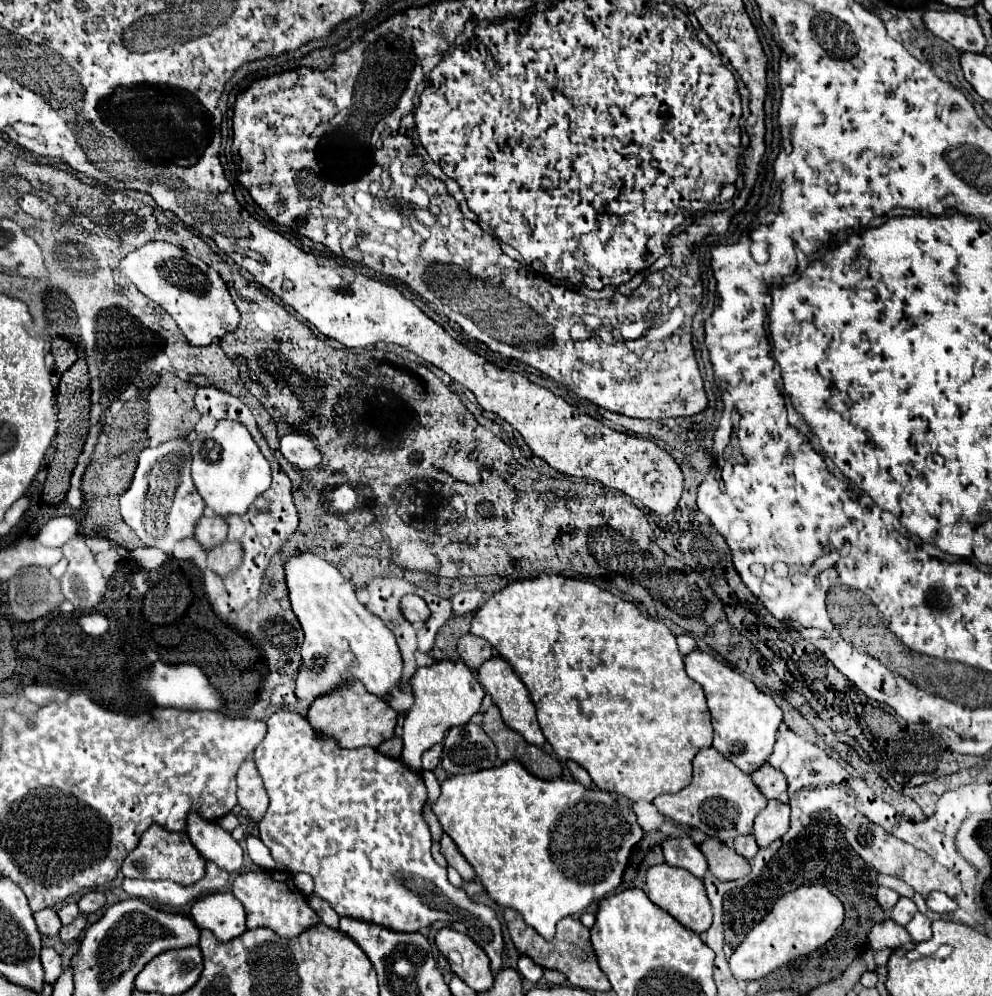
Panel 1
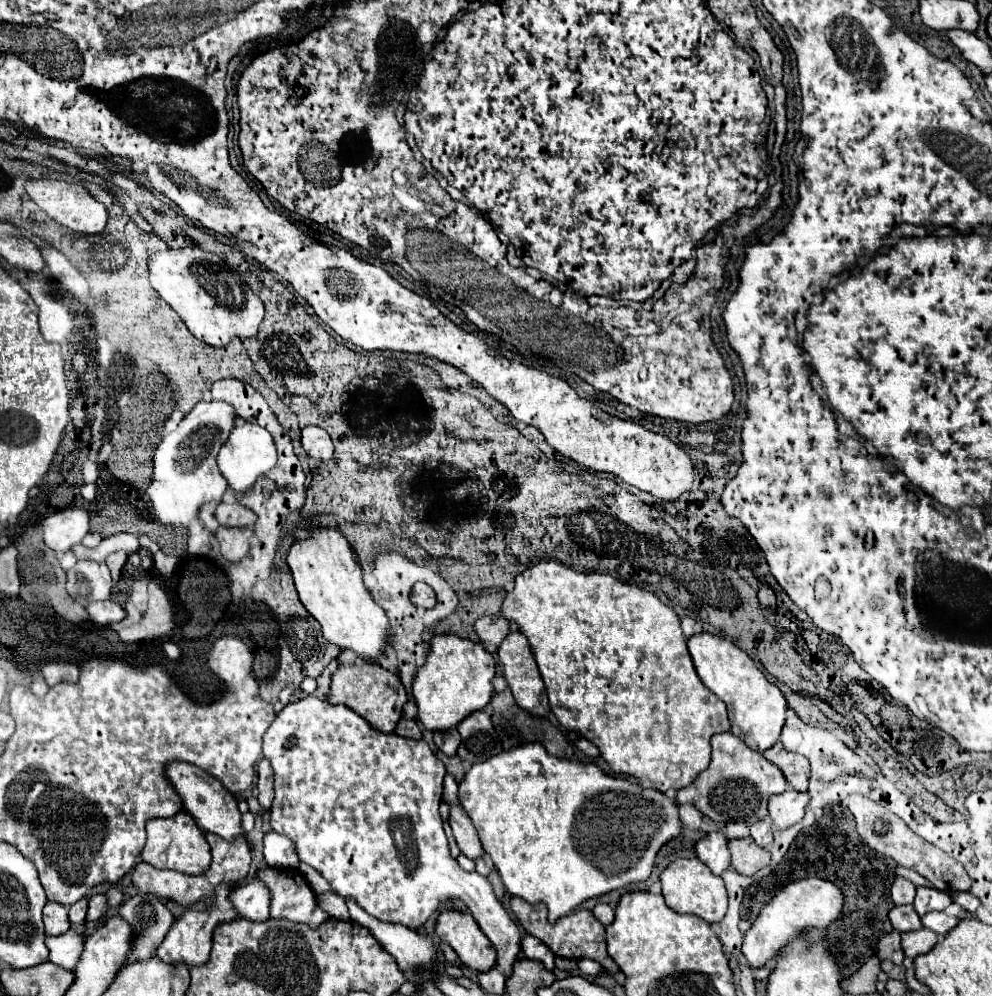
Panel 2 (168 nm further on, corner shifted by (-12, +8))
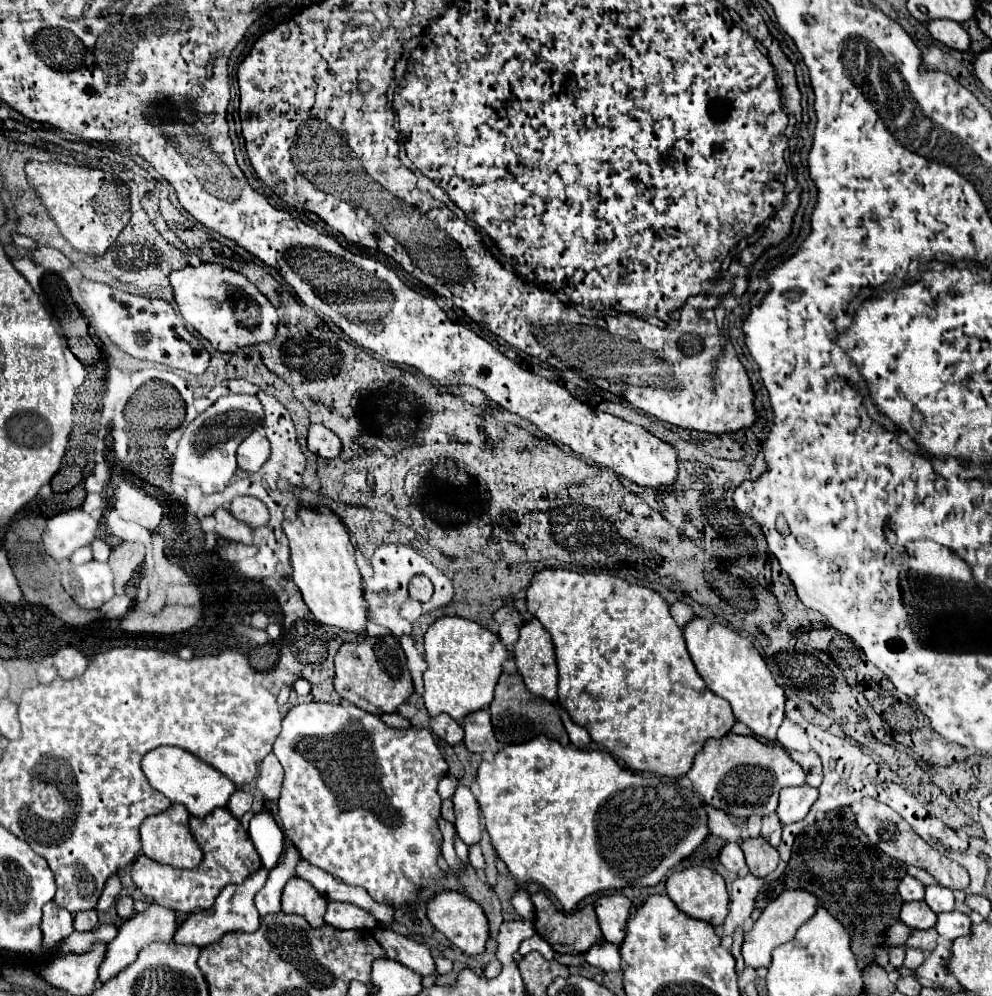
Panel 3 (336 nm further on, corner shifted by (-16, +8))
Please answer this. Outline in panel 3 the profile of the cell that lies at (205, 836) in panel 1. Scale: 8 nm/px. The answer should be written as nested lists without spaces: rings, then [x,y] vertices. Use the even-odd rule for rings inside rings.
[[[158,747],[150,751],[142,759],[142,769],[154,789],[164,793],[172,803],[184,805],[194,817],[206,817],[214,809],[226,807],[232,793],[236,791],[236,785],[228,777],[180,747]]]

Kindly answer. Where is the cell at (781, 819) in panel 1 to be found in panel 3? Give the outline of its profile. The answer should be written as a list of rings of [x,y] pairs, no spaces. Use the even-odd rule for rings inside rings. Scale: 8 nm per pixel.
[[[806,783],[800,787],[786,787],[780,791],[780,805],[778,805],[778,817],[782,825],[802,821],[814,801],[818,799],[818,789],[808,787]]]

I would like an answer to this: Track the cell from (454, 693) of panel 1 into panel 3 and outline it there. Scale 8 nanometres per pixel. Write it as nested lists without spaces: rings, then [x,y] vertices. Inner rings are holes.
[[[442,617],[426,631],[424,649],[428,669],[424,671],[422,697],[430,717],[446,713],[454,721],[462,721],[466,715],[492,703],[502,663],[508,659],[506,647],[494,633],[462,617]]]

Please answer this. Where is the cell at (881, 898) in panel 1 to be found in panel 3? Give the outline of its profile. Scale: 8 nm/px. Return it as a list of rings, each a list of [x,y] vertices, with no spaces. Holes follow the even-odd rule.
[[[910,875],[902,877],[902,881],[898,885],[898,891],[900,891],[902,901],[906,901],[906,903],[908,901],[922,901],[924,899],[924,885],[918,879],[910,877]]]

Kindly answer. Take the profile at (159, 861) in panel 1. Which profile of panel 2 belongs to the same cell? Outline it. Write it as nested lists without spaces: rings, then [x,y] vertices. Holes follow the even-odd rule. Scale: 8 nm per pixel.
[[[186,811],[176,813],[168,819],[150,819],[146,823],[146,847],[142,849],[142,859],[158,869],[174,869],[182,873],[204,873],[210,867],[210,847],[204,839],[204,833],[196,827],[192,815]]]

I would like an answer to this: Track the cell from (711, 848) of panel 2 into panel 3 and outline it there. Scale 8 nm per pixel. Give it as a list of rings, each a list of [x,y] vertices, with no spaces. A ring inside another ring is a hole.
[[[726,843],[722,849],[720,849],[720,855],[718,855],[718,861],[730,871],[730,873],[740,873],[746,863],[744,863],[744,853],[740,849],[738,843]]]

